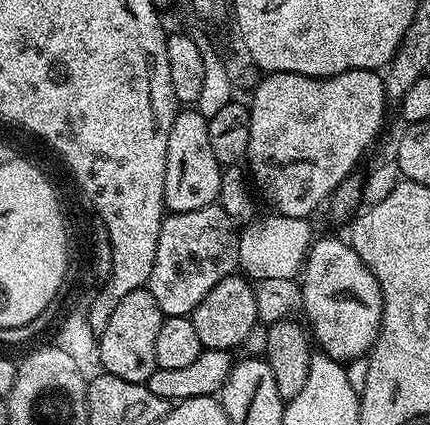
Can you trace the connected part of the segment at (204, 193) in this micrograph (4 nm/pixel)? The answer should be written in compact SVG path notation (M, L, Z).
M196 108L178 109L171 124L171 136L167 136L167 164L163 180L165 209L170 214L195 212L195 208L207 208L218 201L223 167L211 152L208 127L208 118Z

